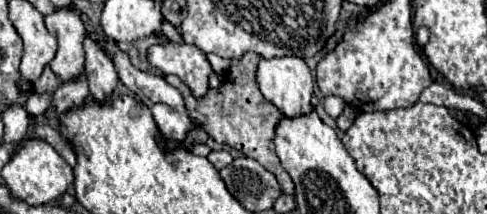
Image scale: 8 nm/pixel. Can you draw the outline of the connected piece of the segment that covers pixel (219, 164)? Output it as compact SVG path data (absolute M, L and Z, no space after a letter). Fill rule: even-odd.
M212 151L212 153L208 155L208 161L220 171L220 169L224 169L226 165L232 163L232 157L230 157L230 153L226 153L226 151Z

